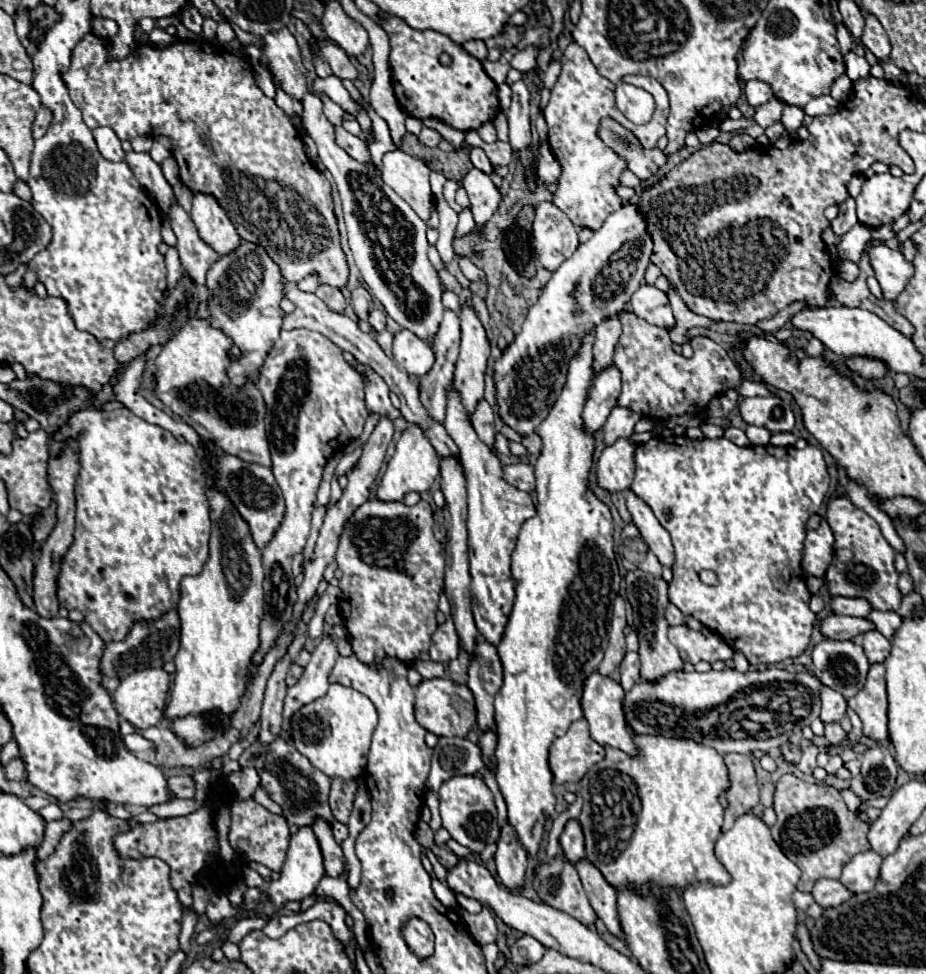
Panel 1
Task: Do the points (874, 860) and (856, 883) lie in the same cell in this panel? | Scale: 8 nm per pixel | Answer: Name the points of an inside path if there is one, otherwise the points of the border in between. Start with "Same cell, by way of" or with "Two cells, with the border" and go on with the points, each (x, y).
Same cell, by way of (859, 875)

